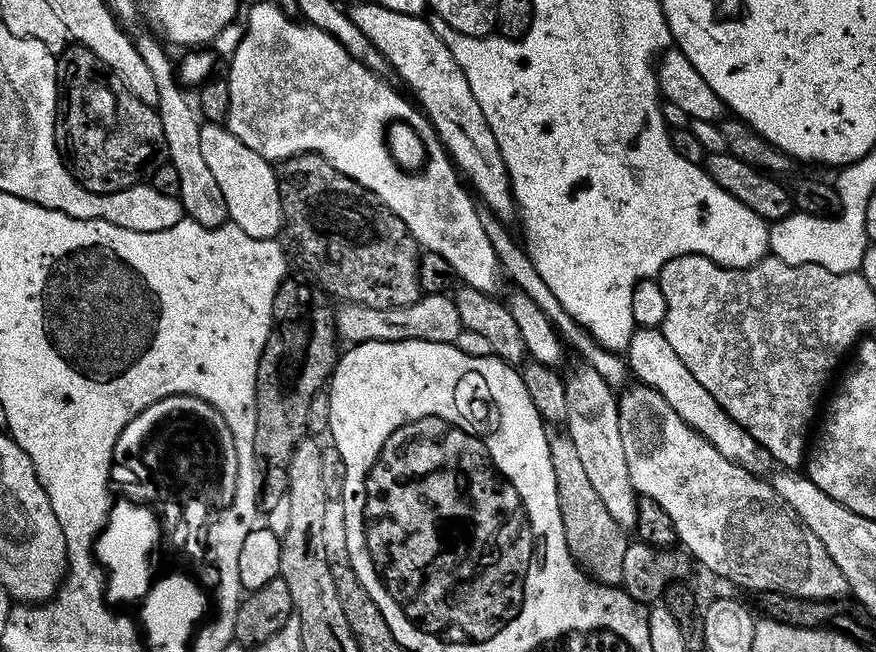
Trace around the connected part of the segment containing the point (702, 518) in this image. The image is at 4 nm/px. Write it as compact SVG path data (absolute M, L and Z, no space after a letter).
M639 382L629 383L619 393L617 414L618 431L621 434L623 453L626 454L626 465L633 486L639 495L654 498L654 502L658 502L658 506L662 506L662 510L666 510L666 514L670 514L670 522L674 522L677 541L688 547L684 547L687 555L697 565L700 563L702 567L709 568L714 575L721 576L722 579L729 580L732 584L741 584L744 588L753 588L756 594L780 592L784 596L797 596L807 600L838 600L849 595L850 589L846 578L842 574L842 570L838 570L838 566L834 566L834 558L830 558L830 554L826 554L826 546L822 546L822 542L818 542L816 535L804 524L801 524L795 512L772 489L771 483L767 479L759 480L756 474L753 474L749 469L740 464L735 464L730 458L726 458L726 454L720 454L705 436L698 434L698 430L691 428L686 421L678 416L678 410L674 410L674 406L670 406L670 402L666 402L666 398L662 398L662 394L658 394L658 390Z

